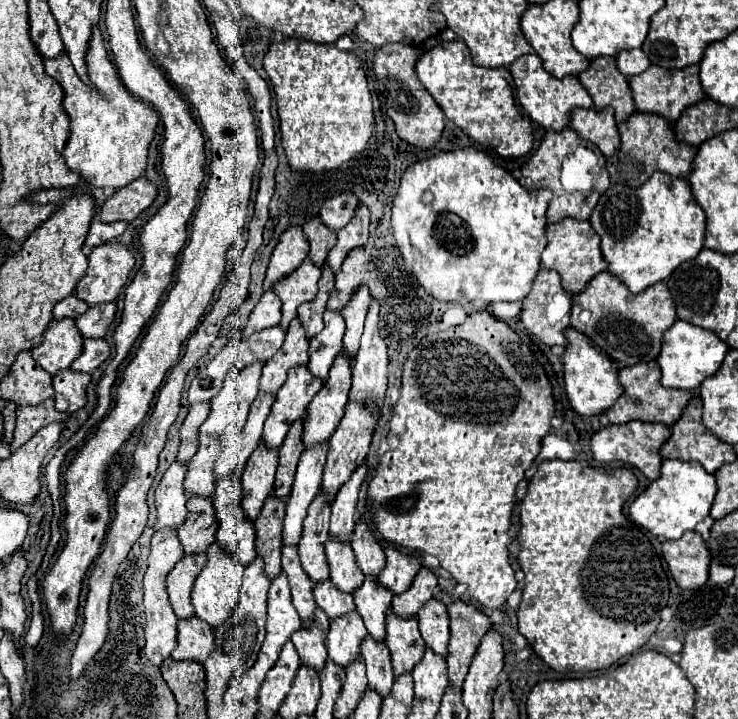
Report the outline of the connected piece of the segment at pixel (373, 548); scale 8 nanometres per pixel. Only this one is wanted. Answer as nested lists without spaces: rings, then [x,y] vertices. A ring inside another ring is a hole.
[[[359,520],[351,538],[351,548],[355,552],[357,566],[365,576],[379,576],[381,570],[385,568],[385,554],[383,548],[379,546],[377,538],[371,534],[369,526]]]

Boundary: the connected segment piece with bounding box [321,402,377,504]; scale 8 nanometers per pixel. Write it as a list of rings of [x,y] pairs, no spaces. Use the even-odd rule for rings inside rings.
[[[349,402],[345,406],[345,416],[341,418],[335,434],[329,440],[329,452],[327,452],[327,462],[325,462],[323,482],[321,482],[321,492],[325,492],[325,498],[329,504],[335,500],[335,494],[341,488],[341,484],[345,484],[351,478],[351,474],[355,472],[355,468],[365,462],[375,424],[377,424],[377,418],[371,416],[369,408],[365,408],[365,406],[361,408],[361,404],[357,404],[357,402]]]

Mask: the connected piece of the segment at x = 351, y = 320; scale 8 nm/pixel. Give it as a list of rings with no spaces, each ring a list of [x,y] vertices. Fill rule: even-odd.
[[[363,284],[353,294],[351,302],[343,308],[343,318],[345,318],[345,324],[347,324],[345,338],[343,338],[343,354],[349,360],[355,360],[355,354],[357,354],[357,348],[359,348],[359,338],[361,338],[361,332],[363,332],[363,322],[365,322],[367,310],[369,310],[369,302],[371,302],[371,296],[367,292],[367,286]]]

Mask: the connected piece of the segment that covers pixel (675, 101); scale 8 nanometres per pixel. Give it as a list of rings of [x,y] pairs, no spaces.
[[[697,64],[681,68],[681,70],[665,70],[665,68],[649,66],[645,72],[629,78],[629,88],[631,88],[631,94],[633,94],[635,110],[659,114],[669,122],[675,122],[687,106],[691,106],[691,104],[695,104],[703,98]]]

